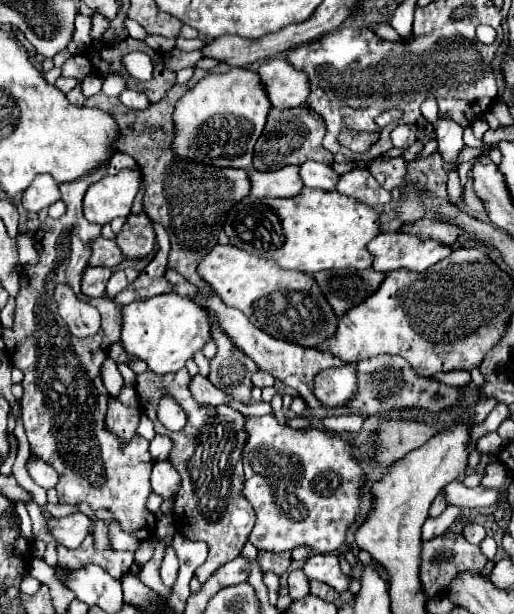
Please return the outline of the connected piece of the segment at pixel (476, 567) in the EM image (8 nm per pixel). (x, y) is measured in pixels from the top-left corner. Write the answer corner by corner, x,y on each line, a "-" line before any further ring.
446,531
440,537
434,537
434,539
426,541
426,543
422,543
420,581
422,581
422,587
424,587
426,595
434,597
434,595
444,593
444,589
456,577
456,573
462,573
462,571
478,573
478,571
482,571
484,565
486,565
486,557
484,557
484,553
480,551
478,545
470,545
460,533

